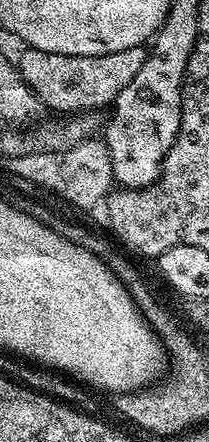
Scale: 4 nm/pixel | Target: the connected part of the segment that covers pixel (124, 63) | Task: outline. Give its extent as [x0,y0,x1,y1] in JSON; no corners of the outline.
[18,47,145,113]

